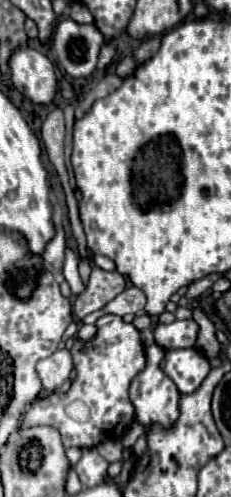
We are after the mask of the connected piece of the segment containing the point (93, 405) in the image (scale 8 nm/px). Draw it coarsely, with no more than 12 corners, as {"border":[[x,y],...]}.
{"border":[[120,316],[74,342],[76,380],[38,398],[22,428],[64,446],[122,438],[128,388],[144,370],[140,332]]}

